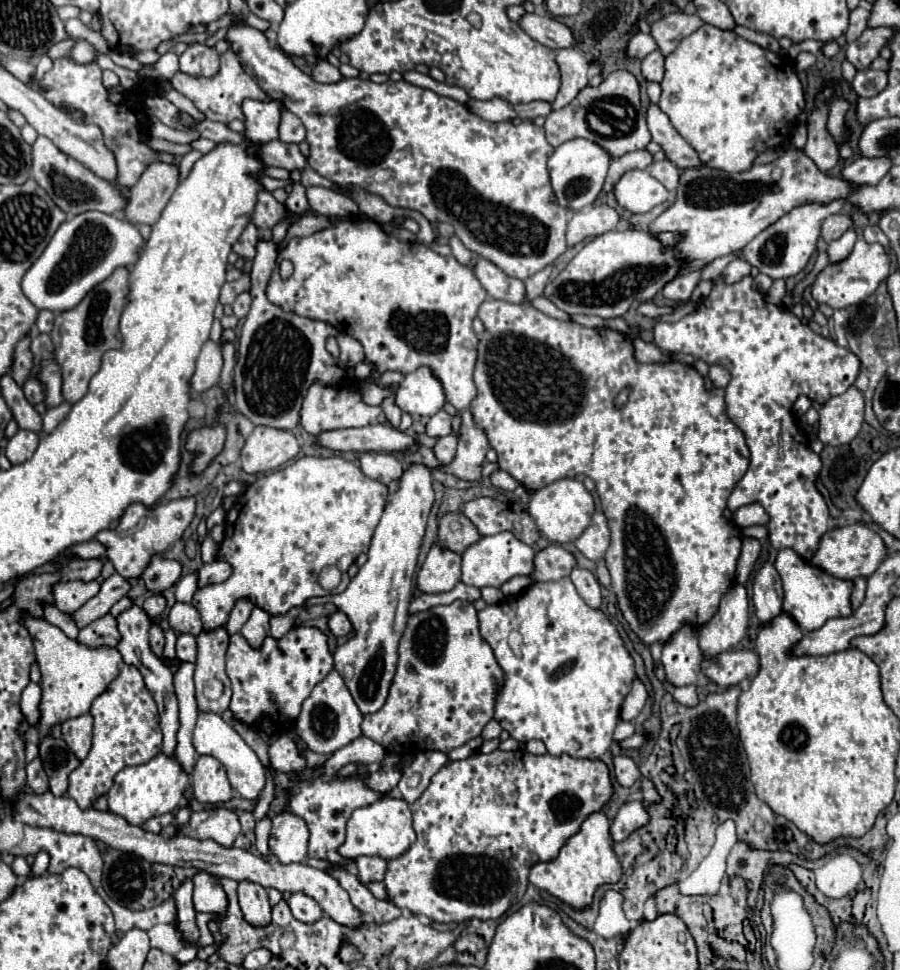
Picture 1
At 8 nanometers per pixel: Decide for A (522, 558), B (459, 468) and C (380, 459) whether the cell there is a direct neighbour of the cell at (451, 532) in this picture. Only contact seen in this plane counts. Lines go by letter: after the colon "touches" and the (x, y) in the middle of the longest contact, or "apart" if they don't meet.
A: touches (470, 545)
B: apart
C: apart

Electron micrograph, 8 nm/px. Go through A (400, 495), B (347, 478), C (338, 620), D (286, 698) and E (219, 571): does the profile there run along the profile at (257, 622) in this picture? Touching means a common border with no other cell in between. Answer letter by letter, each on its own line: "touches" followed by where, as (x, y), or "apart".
A: touches (269, 625)
B: touches (262, 609)
C: apart
D: touches (250, 643)
E: apart

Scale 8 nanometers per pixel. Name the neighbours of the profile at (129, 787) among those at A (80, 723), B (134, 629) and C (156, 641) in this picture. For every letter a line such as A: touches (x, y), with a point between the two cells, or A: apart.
A: apart
B: touches (167, 753)
C: apart

